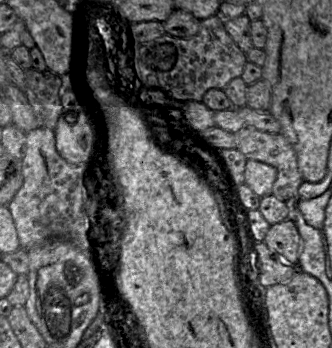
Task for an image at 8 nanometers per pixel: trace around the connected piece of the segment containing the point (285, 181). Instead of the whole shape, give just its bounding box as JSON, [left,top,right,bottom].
[234,126,303,203]

